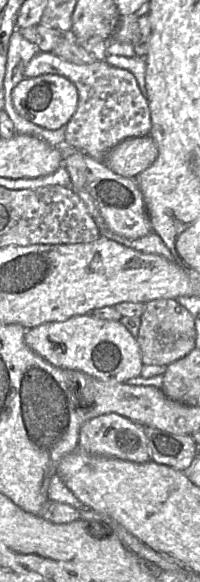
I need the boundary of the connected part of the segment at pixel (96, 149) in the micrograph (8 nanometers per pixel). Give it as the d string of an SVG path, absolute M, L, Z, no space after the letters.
M40 51L26 66L24 77L33 78L45 74L66 77L78 90L77 110L66 125L67 147L104 161L107 153L120 142L149 136L152 124L148 100L142 95L136 78L128 70L113 67L105 60L78 65L53 53Z

